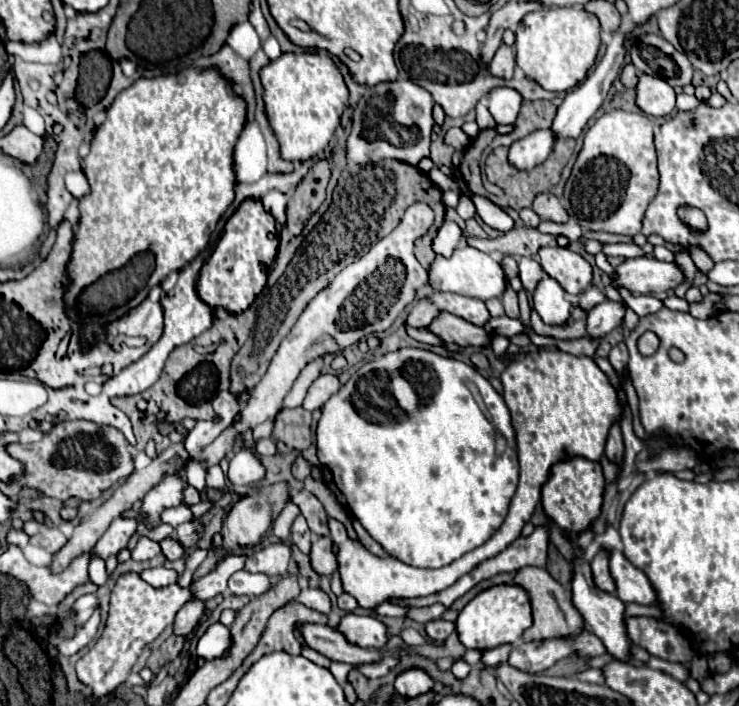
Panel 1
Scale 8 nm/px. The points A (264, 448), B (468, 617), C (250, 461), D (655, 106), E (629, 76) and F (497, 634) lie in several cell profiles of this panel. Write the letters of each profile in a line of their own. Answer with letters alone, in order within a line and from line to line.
A
B F
C
D
E

